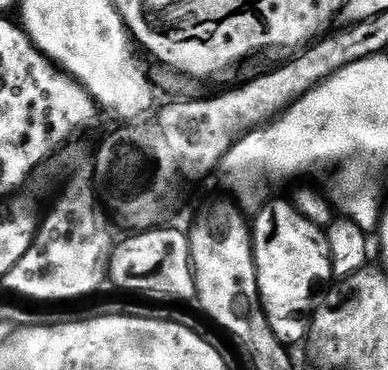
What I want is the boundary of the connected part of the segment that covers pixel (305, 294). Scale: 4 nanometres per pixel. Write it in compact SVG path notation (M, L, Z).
M268 201L253 218L251 248L255 252L255 271L257 288L263 301L273 332L284 344L299 342L309 334L309 322L302 314L310 315L313 310L311 301L315 289L322 282L332 281L331 253L324 227L313 224L301 216L294 201Z

